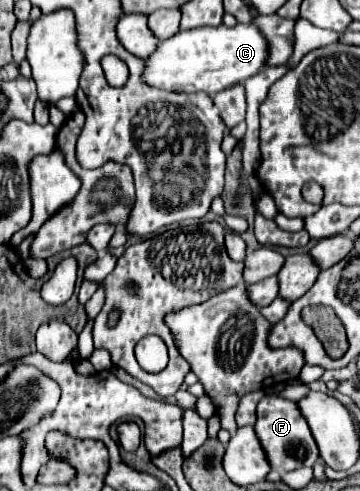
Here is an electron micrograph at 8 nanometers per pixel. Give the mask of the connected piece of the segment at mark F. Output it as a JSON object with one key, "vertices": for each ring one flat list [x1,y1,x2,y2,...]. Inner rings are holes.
{"vertices":[[263,396,257,406,257,424,255,424,257,438,269,458,273,470,289,472,299,466,313,466,319,460,319,450,309,430,309,424,301,416,297,402,291,402,281,396]]}

